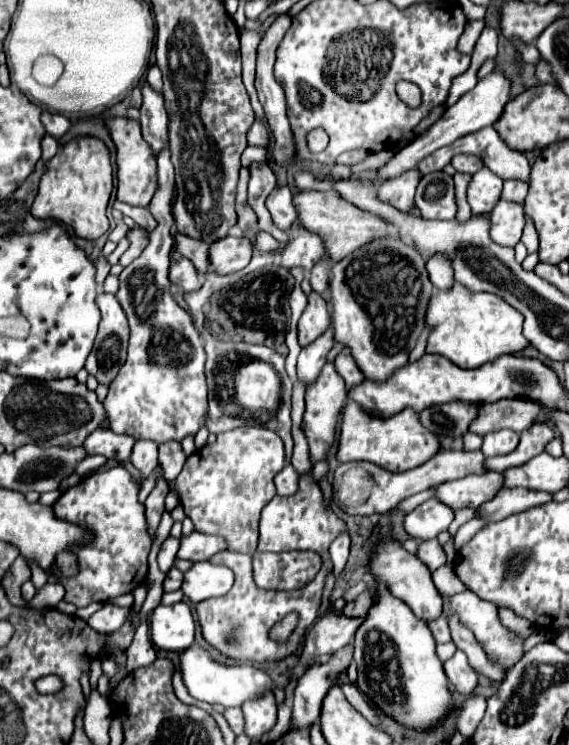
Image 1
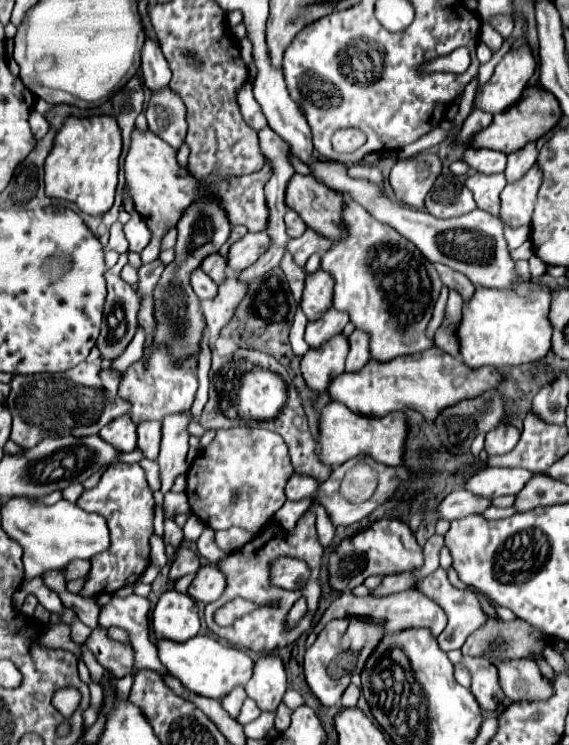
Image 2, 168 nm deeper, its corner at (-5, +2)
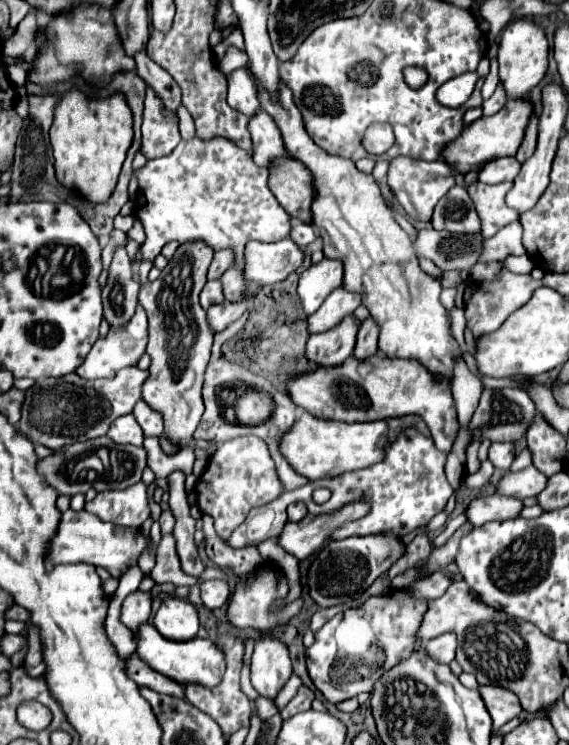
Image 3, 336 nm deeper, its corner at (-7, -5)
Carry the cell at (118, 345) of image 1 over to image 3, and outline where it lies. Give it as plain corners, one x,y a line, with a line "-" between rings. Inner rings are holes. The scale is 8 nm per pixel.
123,246
115,248
109,266
107,286
103,288
103,310
111,326
125,324
137,306
139,284
133,280
133,266

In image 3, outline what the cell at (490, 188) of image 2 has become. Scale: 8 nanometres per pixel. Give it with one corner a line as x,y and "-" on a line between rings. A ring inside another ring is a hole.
475,182
467,190
475,202
477,214
481,218
483,226
483,238
495,236
503,226
517,222
519,214
513,212
505,204
505,194
511,190
513,182
501,182
501,184
483,184

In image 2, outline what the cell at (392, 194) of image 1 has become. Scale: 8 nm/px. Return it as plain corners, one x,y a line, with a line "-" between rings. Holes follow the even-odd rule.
423,151
411,159
397,161
391,169
389,183
395,191
395,197
415,209
423,207
427,191
433,187
437,175
441,173
441,161
437,155

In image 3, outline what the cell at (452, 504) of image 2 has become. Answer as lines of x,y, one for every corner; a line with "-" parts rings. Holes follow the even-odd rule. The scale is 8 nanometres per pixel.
493,494
493,496
485,496
485,498
477,498
469,504
467,508
467,520
473,526
481,526
489,520
511,520
517,518
523,510
523,502
511,496
501,496
501,494

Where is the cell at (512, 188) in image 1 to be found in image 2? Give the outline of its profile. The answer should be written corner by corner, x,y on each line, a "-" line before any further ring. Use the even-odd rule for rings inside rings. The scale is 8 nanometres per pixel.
529,143
525,145
523,149
511,153
507,157
507,169
505,169
505,177
507,177
507,183
517,183
533,165
535,165
535,159
537,159
537,145
535,143

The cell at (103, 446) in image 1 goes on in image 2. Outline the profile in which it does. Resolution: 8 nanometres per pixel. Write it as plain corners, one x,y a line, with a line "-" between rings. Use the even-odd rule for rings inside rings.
129,415
117,417
115,421
111,421
107,427
103,427
103,431
99,431
99,437
105,439
107,443
111,443
117,451
129,453
137,447
137,433
135,433
135,423
129,419

